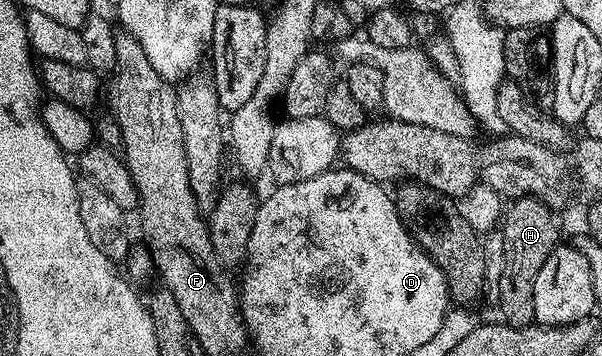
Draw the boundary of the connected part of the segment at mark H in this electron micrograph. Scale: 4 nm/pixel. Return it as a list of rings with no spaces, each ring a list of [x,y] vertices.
[[[532,198],[512,201],[504,213],[499,232],[505,235],[501,244],[505,251],[505,277],[497,284],[497,304],[501,307],[500,319],[512,328],[528,328],[534,323],[535,274],[539,274],[543,262],[547,262],[549,255],[559,246],[560,240],[557,239],[561,232],[557,229],[556,219],[553,209]]]

